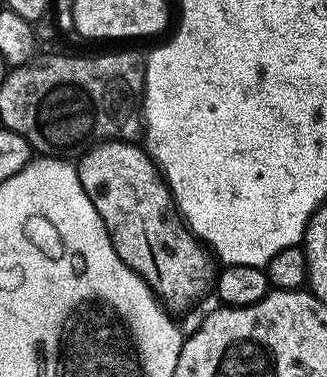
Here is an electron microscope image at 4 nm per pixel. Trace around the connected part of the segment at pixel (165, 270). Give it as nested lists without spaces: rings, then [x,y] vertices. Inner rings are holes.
[[[110,139],[86,148],[80,154],[81,161],[76,162],[77,174],[107,227],[119,259],[134,269],[170,310],[189,309],[208,293],[210,296],[214,288],[214,258],[177,212],[169,183],[156,161],[140,144],[133,144],[137,143]]]

